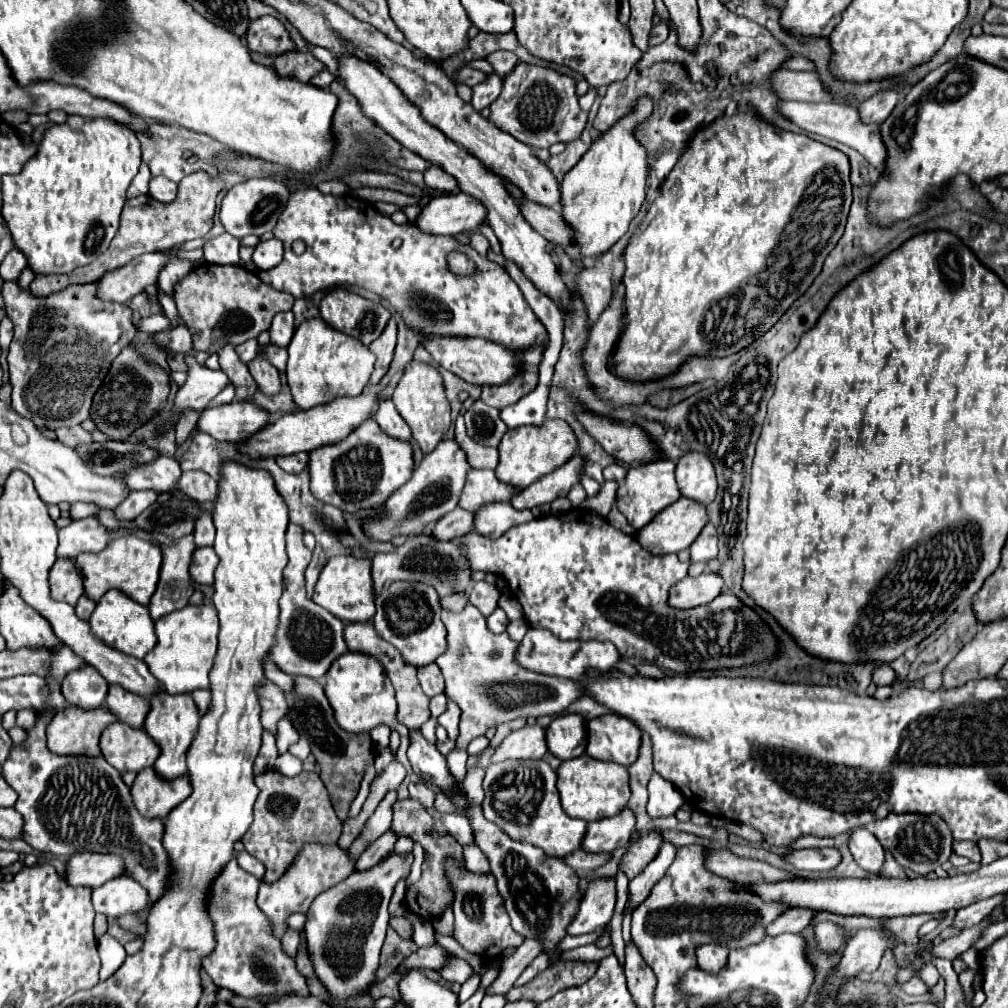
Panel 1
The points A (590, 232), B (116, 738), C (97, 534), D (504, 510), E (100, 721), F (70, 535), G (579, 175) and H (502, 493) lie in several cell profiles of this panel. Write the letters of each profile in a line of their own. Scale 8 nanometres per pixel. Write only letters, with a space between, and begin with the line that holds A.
A G
B
C F
D
E
H

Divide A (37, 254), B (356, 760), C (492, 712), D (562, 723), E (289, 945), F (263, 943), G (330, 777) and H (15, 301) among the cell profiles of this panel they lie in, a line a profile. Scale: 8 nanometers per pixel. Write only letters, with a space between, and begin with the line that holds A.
A
B G
C
D
E
F
H

